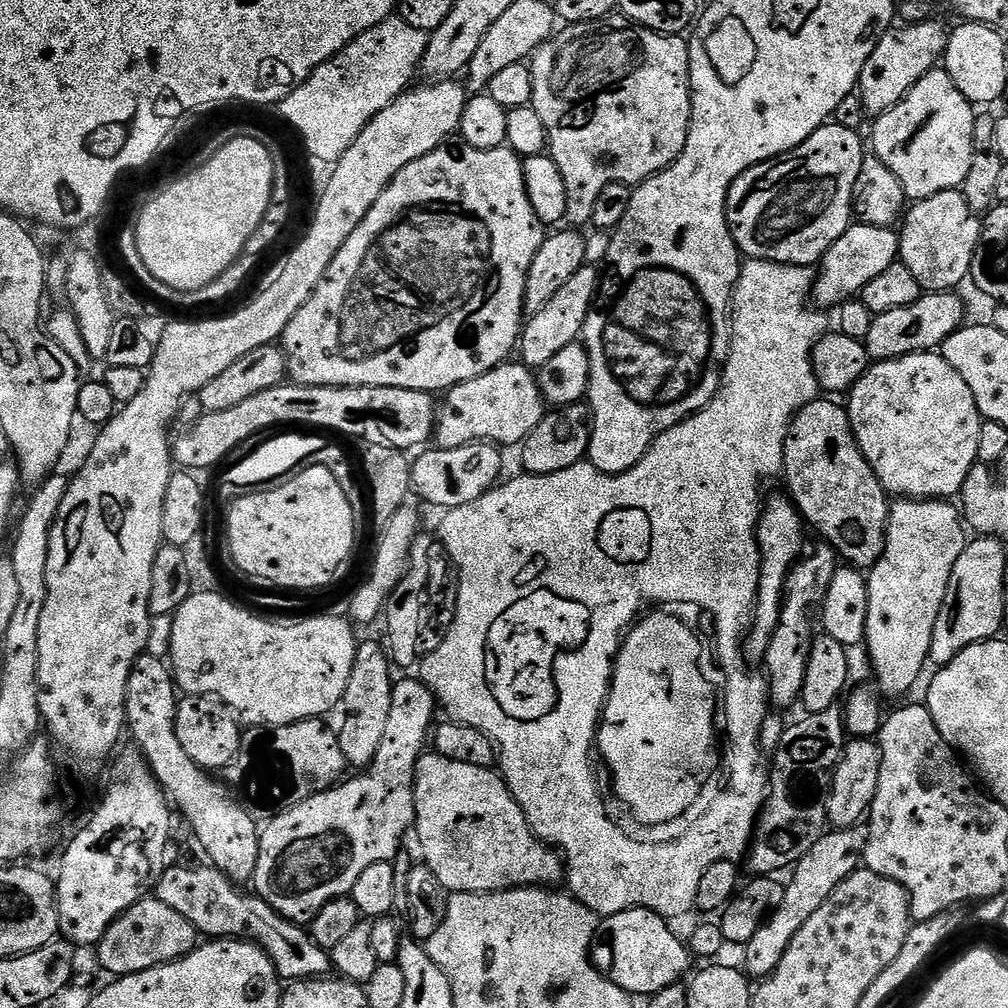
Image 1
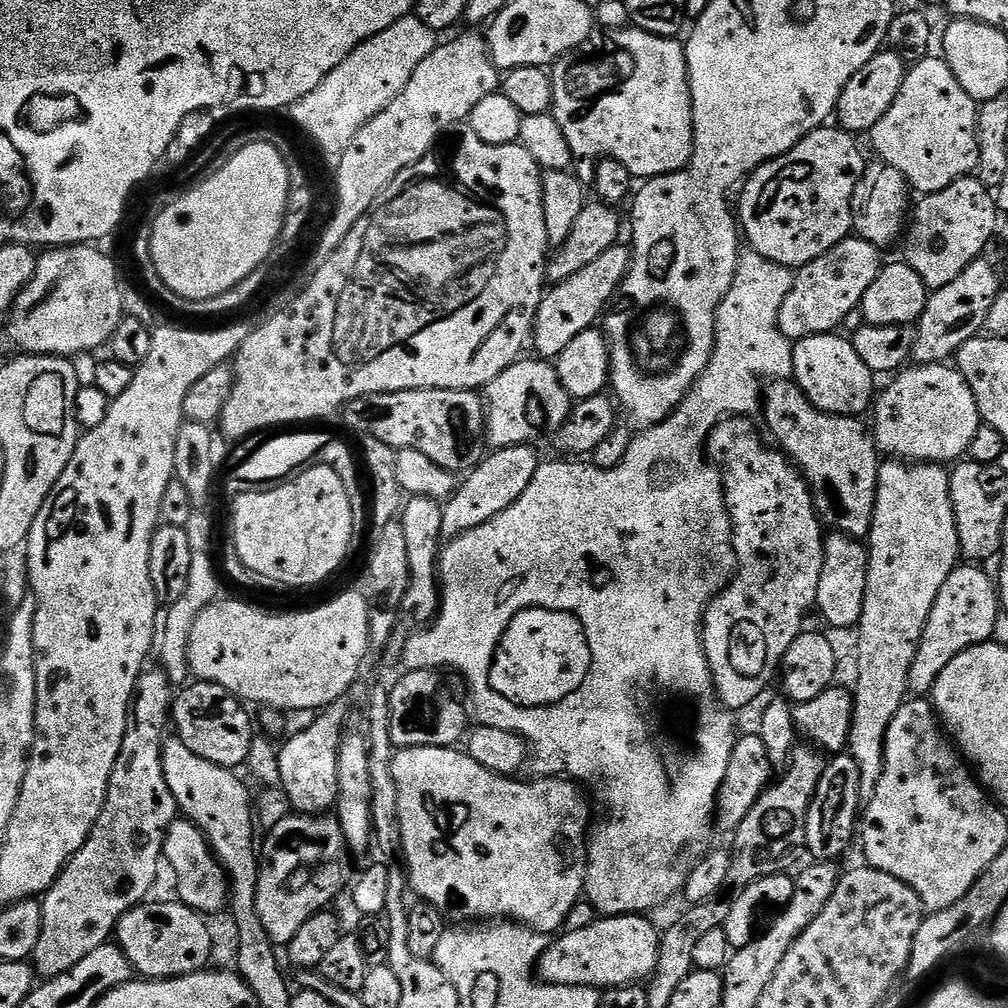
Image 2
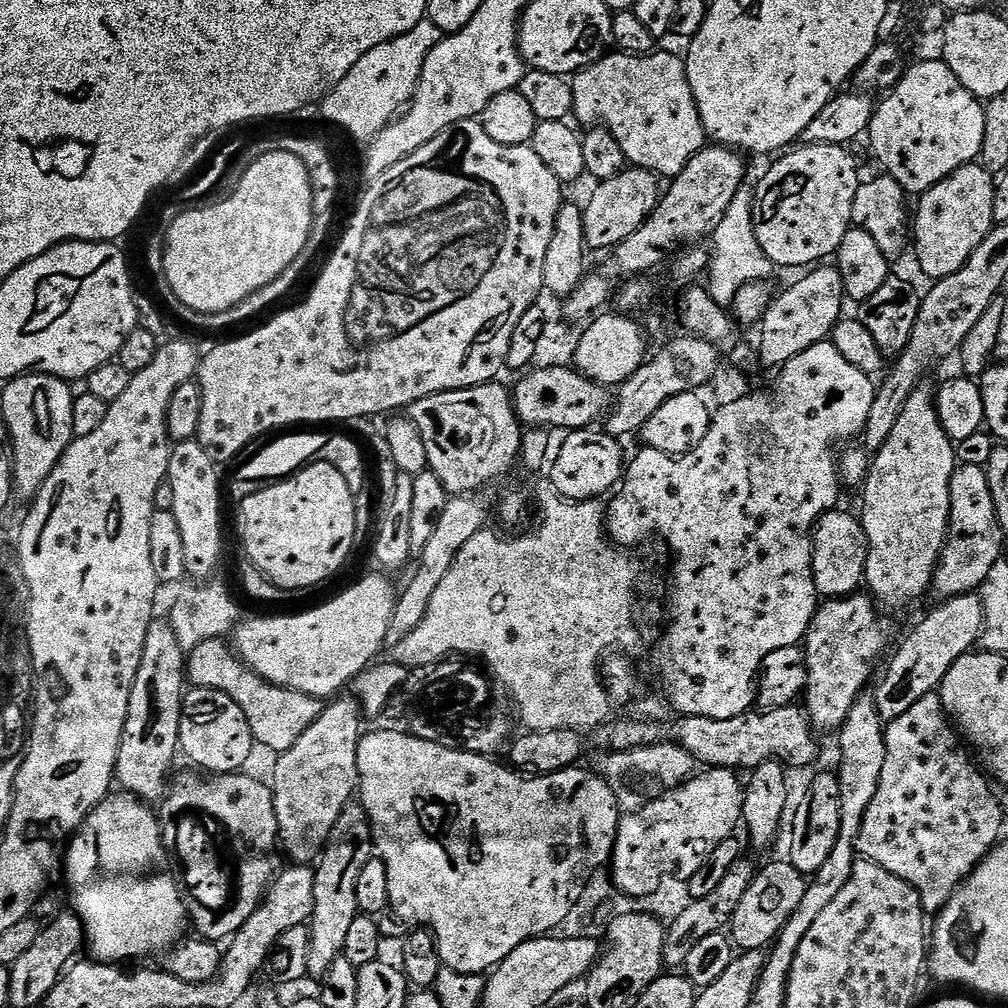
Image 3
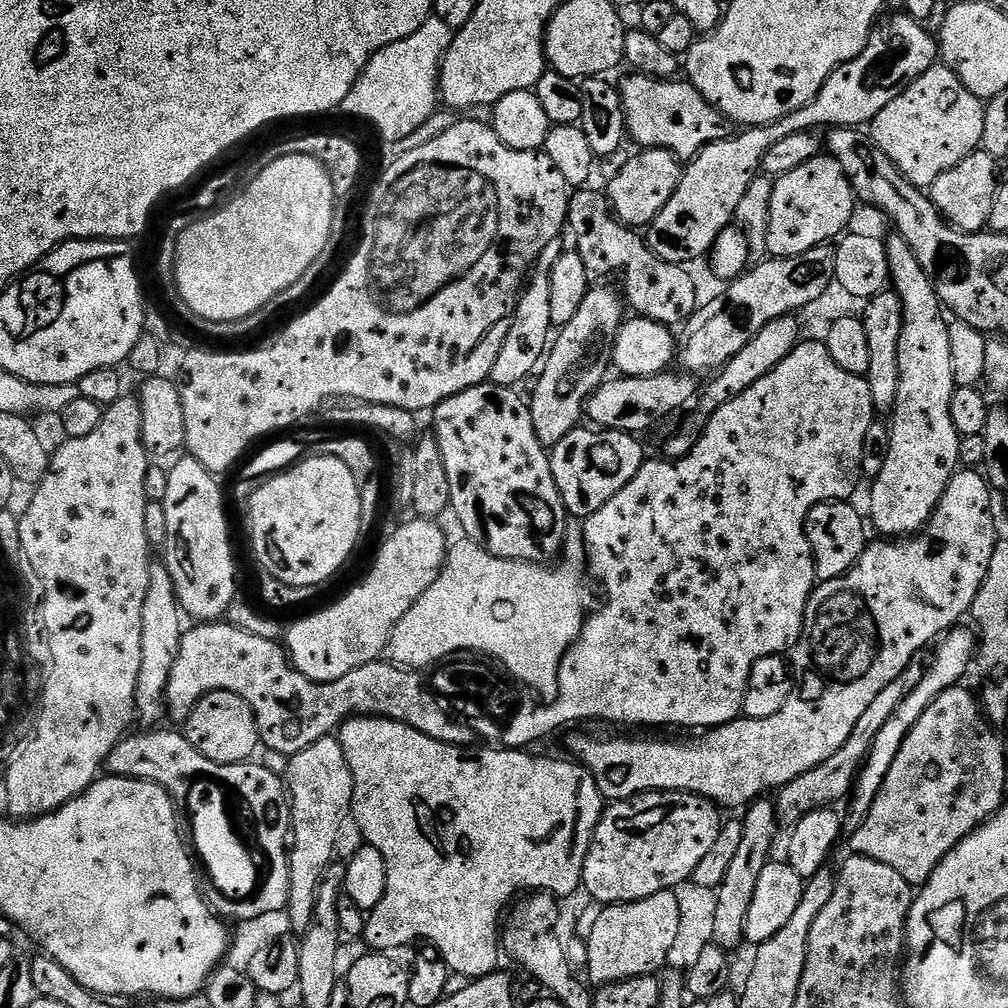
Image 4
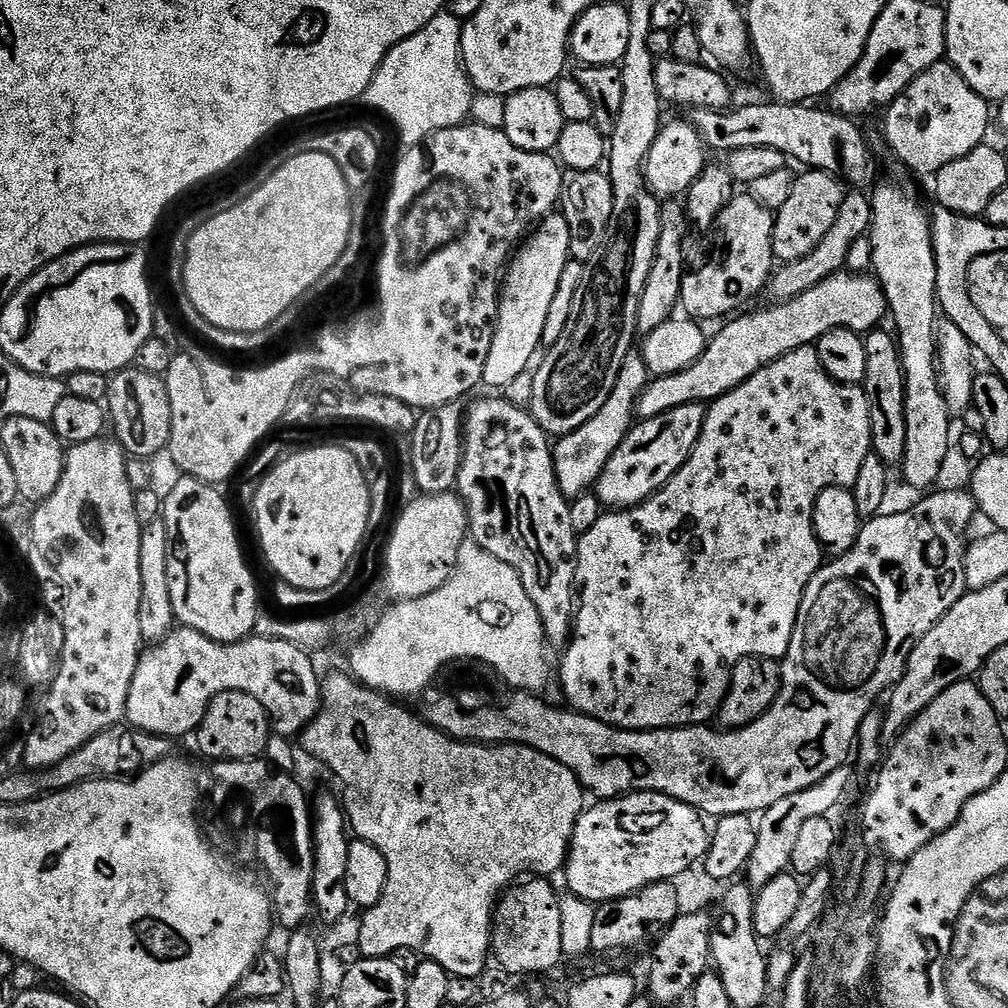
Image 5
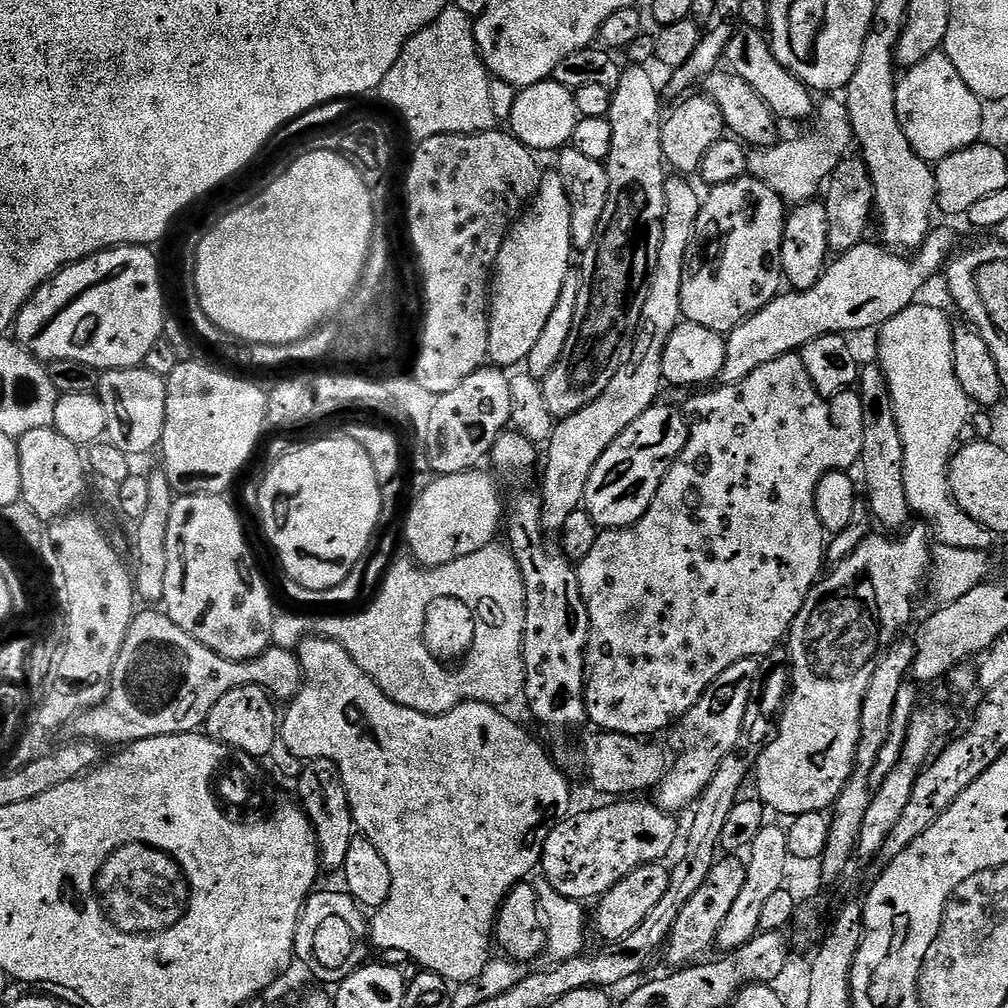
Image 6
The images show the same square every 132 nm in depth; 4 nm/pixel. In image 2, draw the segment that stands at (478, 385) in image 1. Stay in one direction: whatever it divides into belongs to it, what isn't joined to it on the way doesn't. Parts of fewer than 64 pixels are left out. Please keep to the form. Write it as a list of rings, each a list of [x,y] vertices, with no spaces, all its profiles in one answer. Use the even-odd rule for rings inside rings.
[[[543,358],[531,359],[517,360],[487,386],[486,440],[493,449],[532,444],[539,436],[551,437],[560,429],[562,422],[566,422],[570,397],[555,367]]]

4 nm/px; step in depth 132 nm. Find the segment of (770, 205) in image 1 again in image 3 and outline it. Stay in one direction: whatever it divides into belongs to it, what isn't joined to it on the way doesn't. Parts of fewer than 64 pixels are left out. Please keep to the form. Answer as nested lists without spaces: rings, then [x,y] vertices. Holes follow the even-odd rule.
[[[804,144],[785,151],[768,168],[768,173],[756,184],[754,202],[754,234],[758,234],[758,246],[770,258],[773,265],[784,268],[807,269],[819,265],[827,256],[835,257],[842,238],[853,227],[852,211],[855,195],[862,183],[856,169],[856,160],[847,147],[838,144]]]

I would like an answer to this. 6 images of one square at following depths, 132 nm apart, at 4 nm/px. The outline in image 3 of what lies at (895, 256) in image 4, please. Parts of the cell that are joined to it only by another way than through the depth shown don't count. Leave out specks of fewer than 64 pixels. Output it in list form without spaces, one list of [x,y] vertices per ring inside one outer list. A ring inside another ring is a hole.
[[[924,382],[916,388],[902,406],[902,414],[898,414],[898,422],[894,422],[894,430],[890,430],[890,438],[886,438],[886,446],[875,453],[874,463],[868,469],[868,479],[862,485],[864,492],[864,509],[858,512],[860,523],[864,526],[864,533],[868,539],[868,557],[866,558],[866,570],[864,571],[864,584],[870,593],[873,601],[881,609],[884,608],[908,608],[915,600],[920,600],[932,587],[932,576],[936,573],[936,564],[940,560],[940,555],[944,549],[944,540],[948,537],[948,519],[950,518],[950,482],[957,470],[956,450],[954,442],[946,434],[946,430],[940,421],[940,415],[936,409],[936,392],[931,388],[930,383]]]

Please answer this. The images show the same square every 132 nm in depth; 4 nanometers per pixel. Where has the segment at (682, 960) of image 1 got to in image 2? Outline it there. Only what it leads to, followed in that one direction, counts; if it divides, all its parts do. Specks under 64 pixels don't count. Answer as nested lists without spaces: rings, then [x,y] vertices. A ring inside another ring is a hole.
[[[644,914],[605,916],[590,926],[565,931],[548,945],[538,961],[538,976],[548,984],[590,986],[607,990],[647,981],[658,962],[661,933]]]

